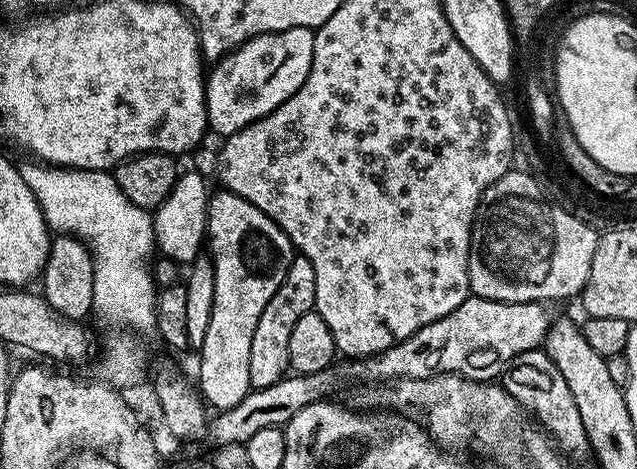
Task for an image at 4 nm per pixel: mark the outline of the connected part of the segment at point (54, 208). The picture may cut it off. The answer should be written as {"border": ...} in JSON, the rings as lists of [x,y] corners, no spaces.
{"border":[[[27,160],[31,162],[19,162],[17,168],[21,172],[21,180],[25,180],[25,184],[29,184],[29,192],[33,192],[33,196],[37,200],[37,204],[43,213],[43,219],[47,222],[48,227],[52,231],[58,232],[63,236],[80,238],[91,252],[93,260],[93,306],[92,313],[94,317],[99,317],[99,322],[105,329],[111,330],[107,334],[107,351],[103,354],[103,363],[100,364],[99,370],[102,381],[116,387],[124,388],[123,386],[131,386],[143,374],[143,369],[147,366],[147,354],[143,351],[143,342],[139,339],[139,334],[143,334],[146,330],[149,332],[155,330],[155,300],[157,297],[157,283],[153,277],[152,267],[147,266],[147,257],[150,256],[151,250],[156,249],[155,244],[155,223],[152,215],[148,211],[137,208],[137,204],[133,204],[133,200],[129,200],[129,196],[125,196],[125,192],[121,192],[121,188],[117,188],[117,180],[114,173],[106,170],[73,170],[70,166],[53,166],[44,164],[38,160]]]}

